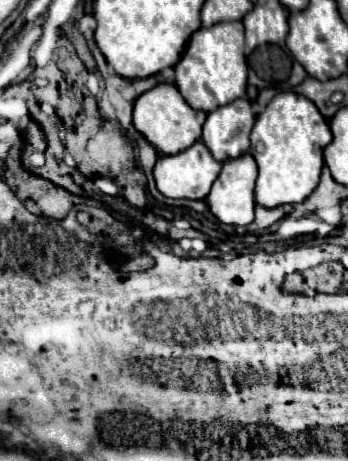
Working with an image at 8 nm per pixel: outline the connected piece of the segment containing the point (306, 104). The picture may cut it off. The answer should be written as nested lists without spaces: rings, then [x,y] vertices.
[[[279,93],[257,117],[251,131],[251,155],[259,165],[255,201],[273,209],[285,203],[305,201],[319,185],[323,169],[323,149],[331,143],[329,123],[315,103],[297,93]]]

